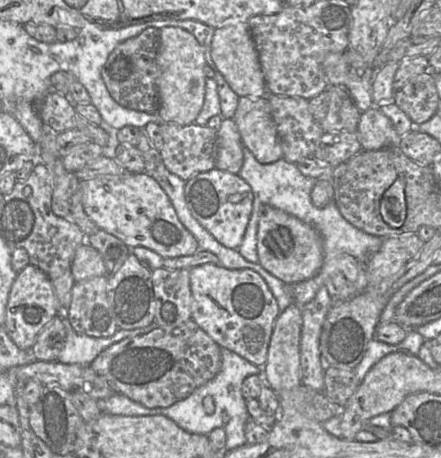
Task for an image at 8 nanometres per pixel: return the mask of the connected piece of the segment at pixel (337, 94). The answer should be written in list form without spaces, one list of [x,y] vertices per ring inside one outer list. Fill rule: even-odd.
[[[329,85],[329,105],[325,117],[318,122],[324,132],[355,132],[361,111],[344,87]]]

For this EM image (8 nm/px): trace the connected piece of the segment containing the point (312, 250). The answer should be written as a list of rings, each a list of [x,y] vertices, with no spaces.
[[[264,206],[257,224],[258,263],[285,284],[316,276],[323,265],[323,240],[310,225],[278,208]]]

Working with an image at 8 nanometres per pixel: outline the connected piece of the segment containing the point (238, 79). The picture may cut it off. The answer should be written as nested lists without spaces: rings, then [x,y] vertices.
[[[241,22],[221,28],[215,28],[211,44],[211,57],[231,89],[240,97],[267,97],[268,91],[258,58],[258,53],[252,39],[247,22]]]

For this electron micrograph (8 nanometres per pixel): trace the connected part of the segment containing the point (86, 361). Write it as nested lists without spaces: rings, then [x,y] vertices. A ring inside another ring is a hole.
[[[67,319],[63,321],[66,327],[66,338],[64,347],[58,355],[57,362],[64,364],[90,365],[107,347],[124,338],[149,333],[158,327],[154,321],[151,325],[143,328],[133,330],[118,329],[117,332],[110,337],[92,337],[75,332]]]

